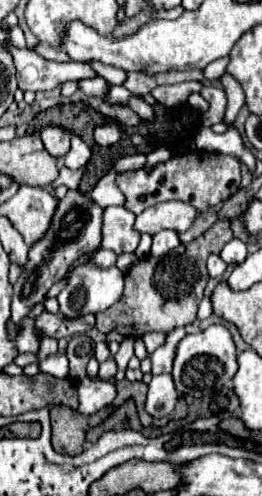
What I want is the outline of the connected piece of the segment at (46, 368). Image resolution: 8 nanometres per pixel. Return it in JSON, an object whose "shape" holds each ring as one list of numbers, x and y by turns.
{"shape":[[59,353,53,355,53,357,49,357,49,359,45,359,45,361,39,361,39,369,43,373,51,373,51,375,55,375,59,379,67,379,69,377,67,357,65,355,59,355]]}

